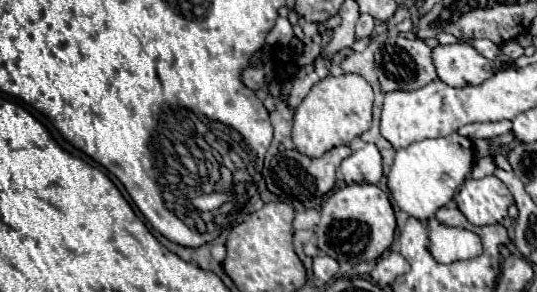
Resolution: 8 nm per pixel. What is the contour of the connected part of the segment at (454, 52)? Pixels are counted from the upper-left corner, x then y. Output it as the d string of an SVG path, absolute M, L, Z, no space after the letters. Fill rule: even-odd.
M438 45L432 49L432 57L440 81L456 89L466 85L482 85L482 81L494 75L494 63L478 55L468 45Z

